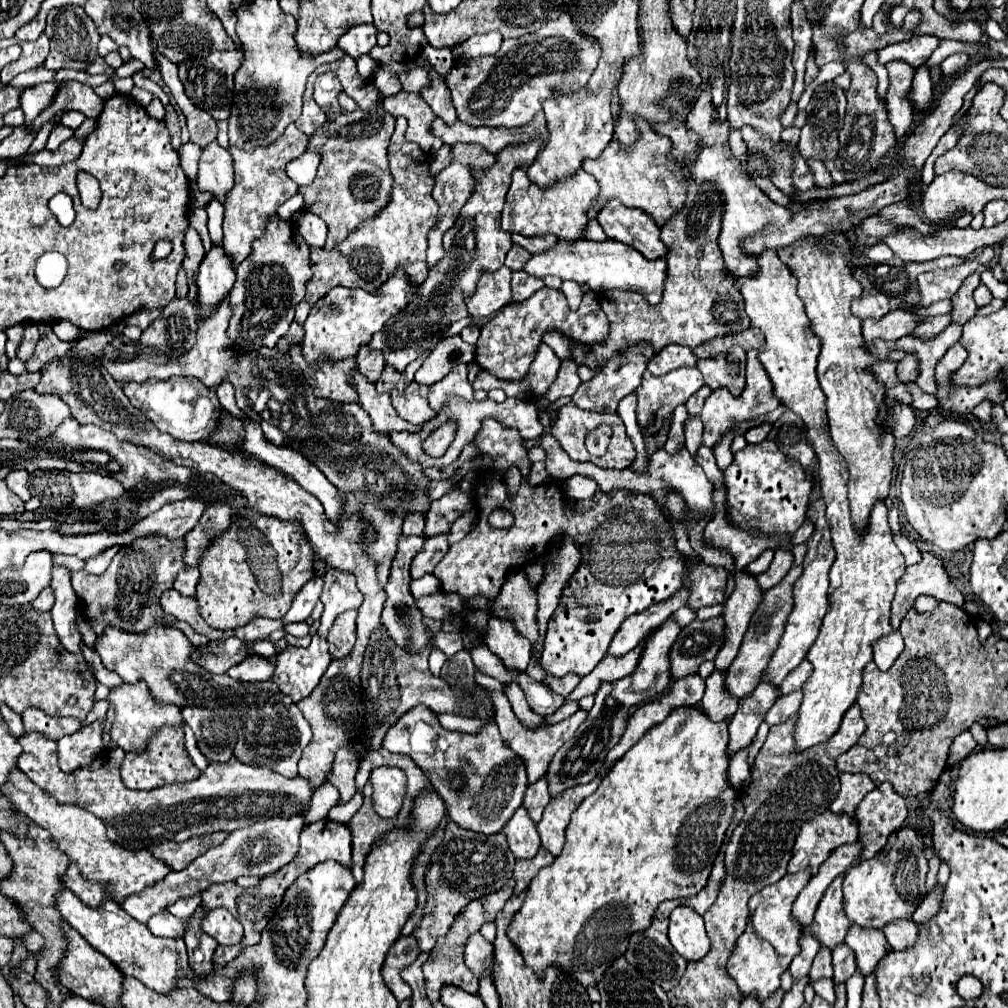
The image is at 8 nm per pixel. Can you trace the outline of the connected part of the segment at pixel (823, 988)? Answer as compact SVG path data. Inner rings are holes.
M830 978L816 980L812 986L814 986L814 990L816 990L818 996L822 996L828 1004L834 1004L834 982Z

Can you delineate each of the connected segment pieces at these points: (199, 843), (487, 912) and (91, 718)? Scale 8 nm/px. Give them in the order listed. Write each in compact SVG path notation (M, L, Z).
M214 832L206 836L194 836L186 842L163 842L160 846L152 848L152 854L166 864L170 864L174 870L184 870L196 856L204 854L208 848L218 846L228 834L226 832Z
M512 878L508 884L504 884L504 888L500 888L498 892L492 892L492 894L488 894L488 896L482 896L482 898L472 900L472 902L464 908L464 912L460 912L460 914L456 916L456 920L454 920L454 924L450 926L448 934L436 942L436 946L434 946L432 952L430 952L430 958L428 958L426 964L422 966L422 972L424 972L424 978L426 978L426 992L428 992L430 1002L436 1002L436 1000L440 998L440 988L442 988L444 984L460 986L462 990L472 992L472 994L478 992L478 980L476 980L476 976L472 974L472 970L468 970L466 964L464 964L464 944L466 944L466 940L470 938L470 934L476 932L484 922L494 920L496 912L502 910L504 902L506 902L512 894L514 894L514 878Z
M98 700L98 702L94 704L94 708L90 710L90 714L86 716L84 724L92 724L92 722L96 722L96 720L104 720L104 718L106 718L106 712L108 712L108 702L106 702L106 700Z

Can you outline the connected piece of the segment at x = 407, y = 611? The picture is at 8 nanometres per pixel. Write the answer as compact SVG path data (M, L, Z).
M400 536L400 544L398 544L398 554L396 554L396 560L392 562L392 570L390 570L390 580L386 584L386 604L384 604L384 610L382 610L382 626L386 628L388 636L392 636L392 640L404 648L406 652L412 652L412 654L418 654L422 652L426 646L430 648L438 648L442 650L444 654L456 654L458 650L462 650L462 636L460 634L448 634L448 632L436 632L436 634L430 634L428 628L424 626L422 622L422 612L416 608L416 600L412 598L410 594L410 562L412 562L412 556L416 556L416 552L420 552L420 548L424 546L424 538L422 536Z

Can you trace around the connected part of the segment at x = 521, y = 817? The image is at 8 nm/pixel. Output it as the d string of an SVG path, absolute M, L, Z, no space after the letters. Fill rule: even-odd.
M518 808L508 820L508 824L502 828L502 832L508 838L508 846L514 852L516 858L534 858L540 848L540 838L536 832L536 824L528 816L526 808Z

